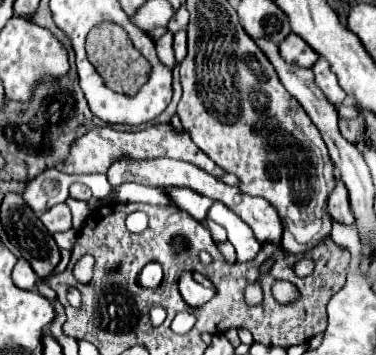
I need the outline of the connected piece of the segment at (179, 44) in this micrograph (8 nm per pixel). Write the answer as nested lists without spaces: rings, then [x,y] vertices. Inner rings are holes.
[[[178,30],[174,32],[174,56],[176,56],[176,62],[180,64],[186,56],[186,30]]]

